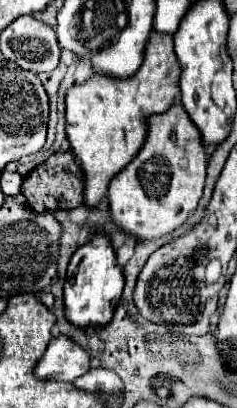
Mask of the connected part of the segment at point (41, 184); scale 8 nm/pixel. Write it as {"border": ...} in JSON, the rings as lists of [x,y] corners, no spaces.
{"border":[[[57,152],[53,154],[53,158],[45,160],[43,164],[39,164],[29,176],[27,180],[23,180],[23,188],[21,194],[25,196],[27,204],[35,210],[35,212],[45,212],[45,210],[71,210],[83,204],[83,170],[79,166],[79,162],[75,160],[73,152]]]}

